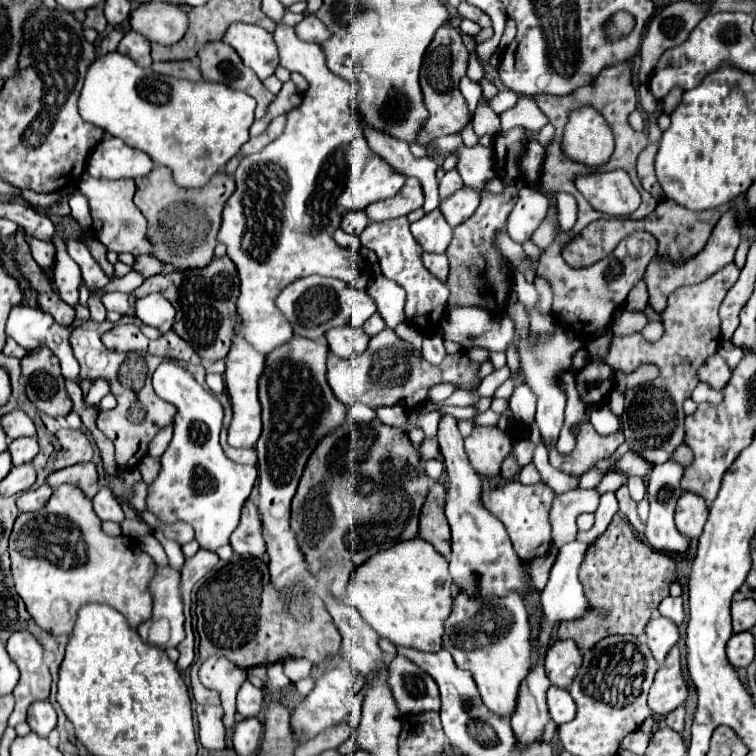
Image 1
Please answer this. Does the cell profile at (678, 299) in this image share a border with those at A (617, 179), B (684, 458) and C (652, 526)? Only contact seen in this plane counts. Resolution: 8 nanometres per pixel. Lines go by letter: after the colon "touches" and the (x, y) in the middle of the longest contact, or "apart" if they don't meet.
A: apart
B: touches (675, 449)
C: touches (662, 463)

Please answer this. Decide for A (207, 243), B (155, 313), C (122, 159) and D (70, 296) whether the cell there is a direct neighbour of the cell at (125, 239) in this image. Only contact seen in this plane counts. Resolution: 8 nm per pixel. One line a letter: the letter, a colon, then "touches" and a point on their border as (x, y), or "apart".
A: touches (143, 217)
B: apart
C: touches (108, 178)
D: apart

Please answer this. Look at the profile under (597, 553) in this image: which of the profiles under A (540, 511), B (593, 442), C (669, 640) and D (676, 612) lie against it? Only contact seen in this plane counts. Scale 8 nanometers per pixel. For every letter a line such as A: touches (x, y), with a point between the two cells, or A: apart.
A: apart
B: apart
C: touches (647, 624)
D: touches (659, 603)

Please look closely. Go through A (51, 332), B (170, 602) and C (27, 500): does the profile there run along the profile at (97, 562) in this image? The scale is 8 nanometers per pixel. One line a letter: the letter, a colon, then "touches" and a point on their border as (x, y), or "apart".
A: apart
B: touches (152, 598)
C: touches (42, 507)

